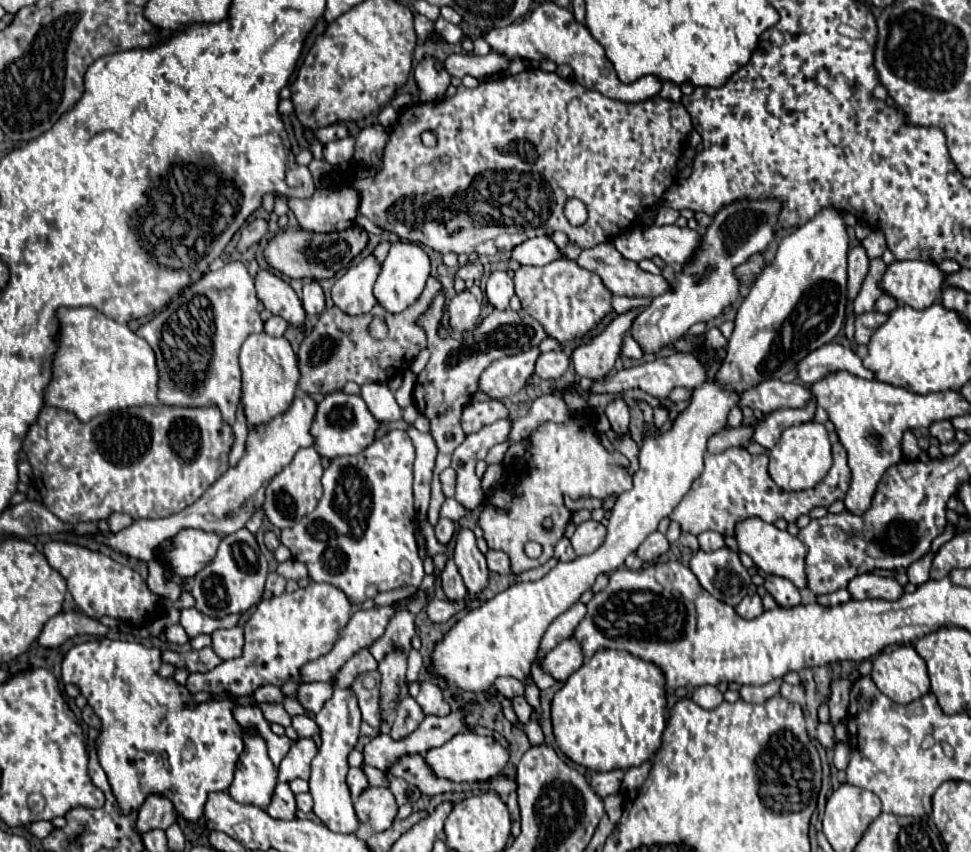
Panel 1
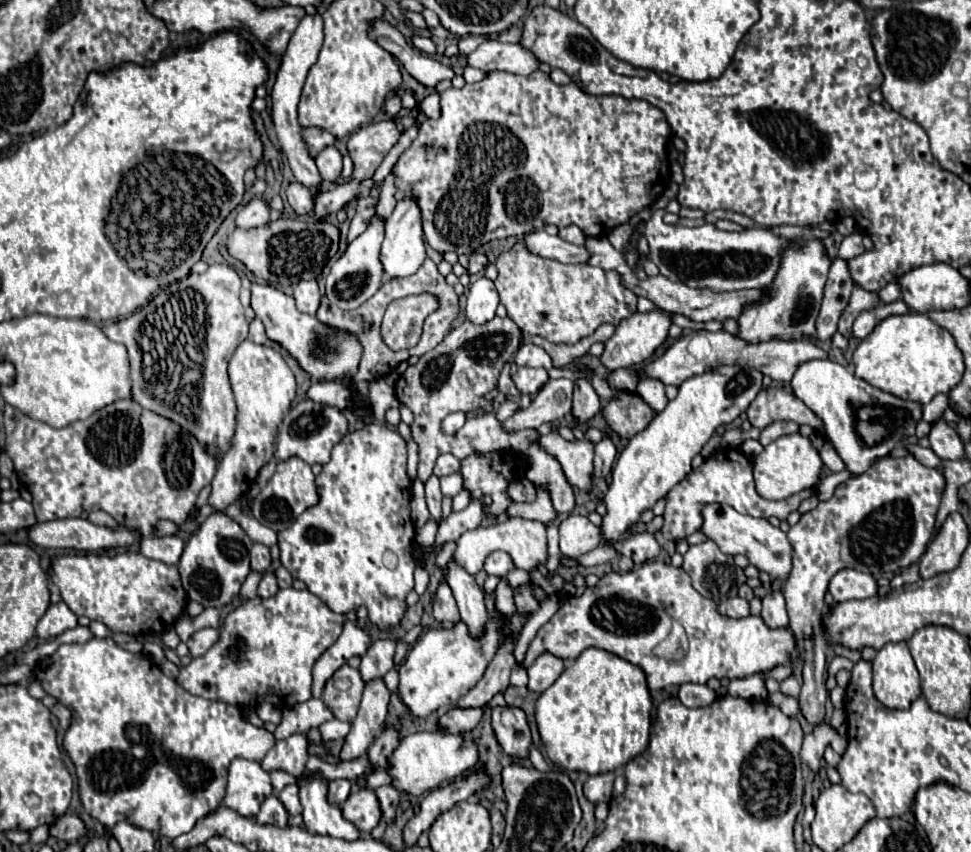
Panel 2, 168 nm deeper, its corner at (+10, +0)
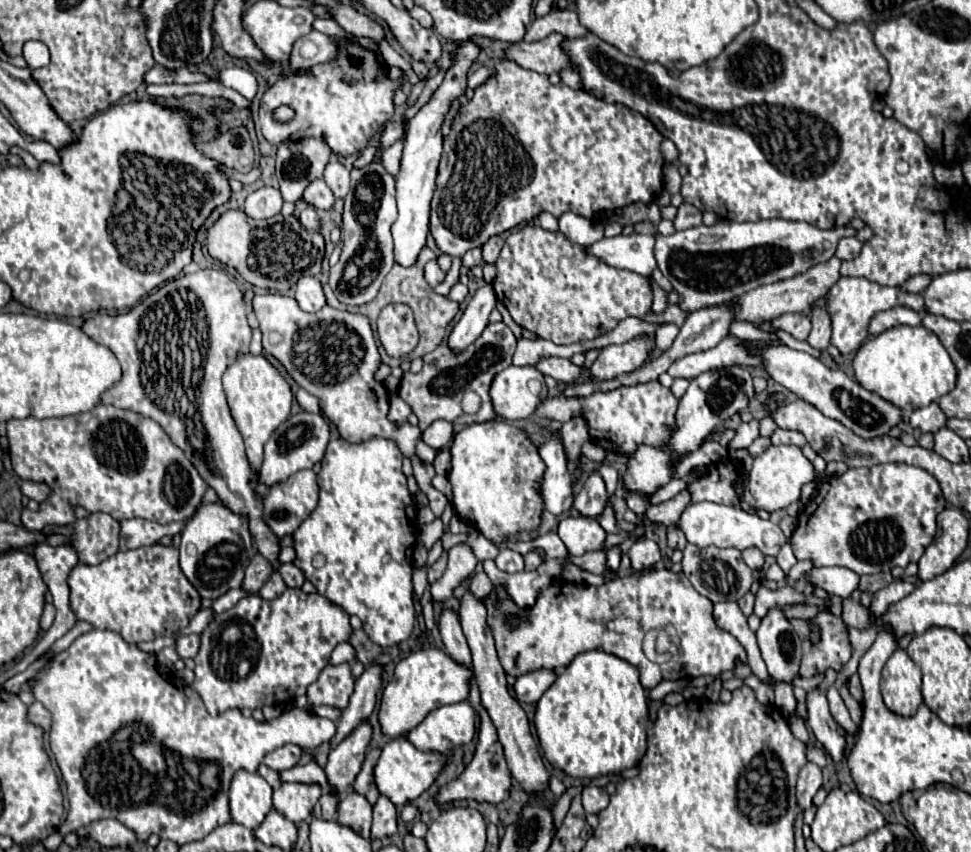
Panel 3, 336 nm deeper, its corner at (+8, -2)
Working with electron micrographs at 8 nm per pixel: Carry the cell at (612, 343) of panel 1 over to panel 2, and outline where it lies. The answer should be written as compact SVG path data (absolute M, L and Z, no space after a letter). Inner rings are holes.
M586 379L576 381L574 389L574 403L572 403L572 415L578 425L588 423L598 411L600 411L600 399L594 391L594 387Z

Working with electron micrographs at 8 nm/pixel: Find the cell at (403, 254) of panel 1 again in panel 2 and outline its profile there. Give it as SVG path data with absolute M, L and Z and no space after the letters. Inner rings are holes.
M414 197L400 199L396 203L394 213L386 219L386 235L384 235L384 241L382 241L380 261L382 261L388 277L408 277L414 271L418 271L418 267L422 265L424 259L426 259L426 249L424 249L420 207L418 207Z

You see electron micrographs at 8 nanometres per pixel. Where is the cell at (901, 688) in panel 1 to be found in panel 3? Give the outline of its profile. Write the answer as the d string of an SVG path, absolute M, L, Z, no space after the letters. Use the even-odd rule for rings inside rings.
M896 649L882 669L882 699L886 707L898 715L910 717L922 703L922 673L904 649Z

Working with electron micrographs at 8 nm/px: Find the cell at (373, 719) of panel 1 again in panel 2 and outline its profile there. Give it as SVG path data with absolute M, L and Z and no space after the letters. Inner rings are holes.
M342 665L330 681L326 681L324 685L324 695L322 695L322 701L324 705L334 713L336 719L340 721L350 721L354 719L358 707L360 707L360 697L362 697L362 691L364 691L364 683L362 683L362 677L358 673L358 669L352 669L350 665ZM338 677L348 677L350 679L350 689L346 691L338 691L332 683L334 679Z

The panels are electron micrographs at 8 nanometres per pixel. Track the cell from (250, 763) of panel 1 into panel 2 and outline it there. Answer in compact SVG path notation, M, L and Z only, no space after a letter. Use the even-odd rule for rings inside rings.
M234 759L228 769L228 787L224 805L242 817L256 817L260 803L272 795L270 775L260 767L260 763Z

